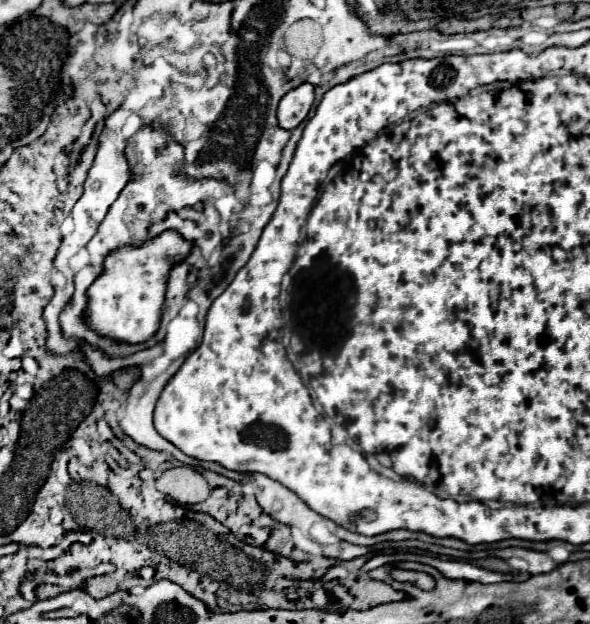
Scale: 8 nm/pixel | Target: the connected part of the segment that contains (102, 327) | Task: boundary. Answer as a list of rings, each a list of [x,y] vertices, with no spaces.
[[[163,231],[141,245],[127,245],[111,251],[103,261],[99,279],[87,289],[87,325],[99,337],[117,343],[139,345],[149,341],[159,329],[171,267],[181,263],[191,253],[191,247],[193,243],[183,239],[177,231]]]

